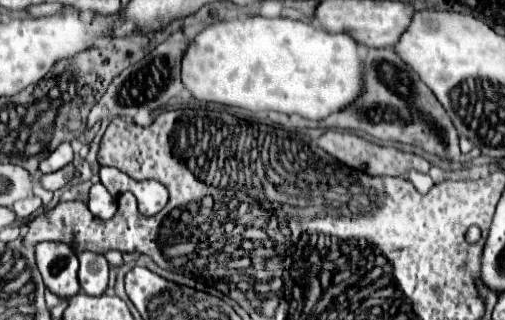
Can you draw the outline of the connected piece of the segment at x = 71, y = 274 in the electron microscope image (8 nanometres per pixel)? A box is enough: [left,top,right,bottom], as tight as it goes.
[36,243,80,299]

